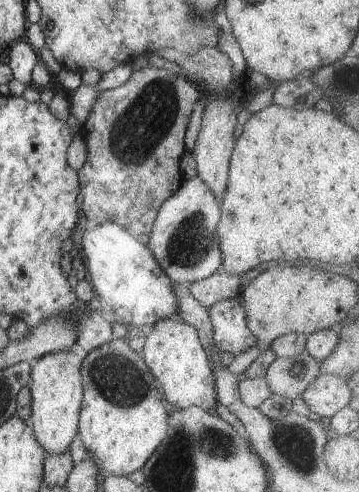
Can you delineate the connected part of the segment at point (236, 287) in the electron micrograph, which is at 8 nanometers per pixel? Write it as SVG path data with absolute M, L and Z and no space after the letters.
M218 271L209 278L190 285L188 292L202 307L209 310L222 300L239 298L241 284L241 278L238 275Z

